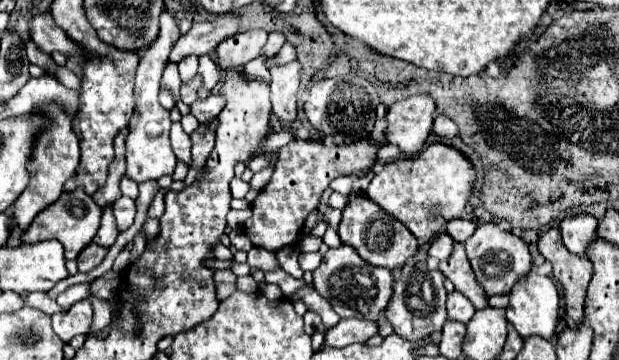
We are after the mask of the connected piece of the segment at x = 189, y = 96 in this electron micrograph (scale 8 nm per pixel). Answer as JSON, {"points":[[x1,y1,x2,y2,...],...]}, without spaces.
{"points":[[196,76,190,84,184,84,182,86,182,102,186,104,186,106,190,106,194,100,196,100,196,90,198,90,198,86,202,84,202,80,200,80,200,76]]}

